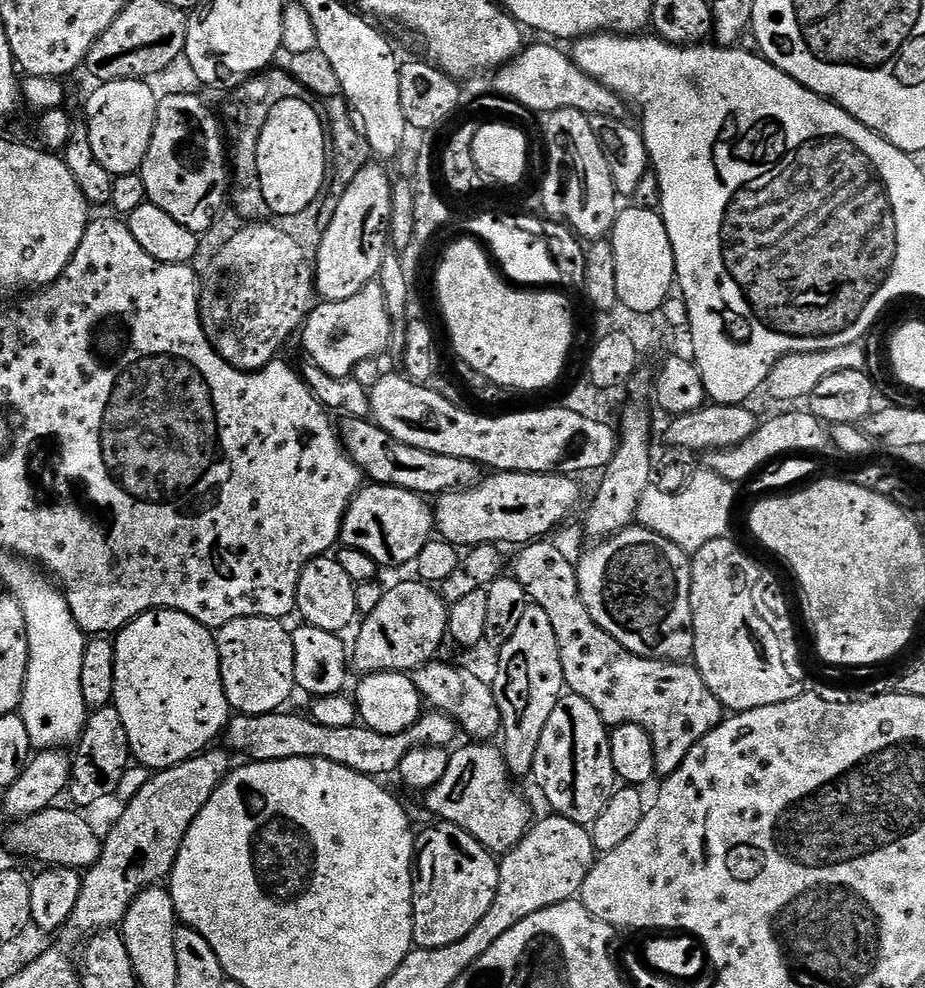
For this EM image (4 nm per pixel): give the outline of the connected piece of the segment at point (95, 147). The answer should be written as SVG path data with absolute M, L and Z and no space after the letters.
M147 79L106 80L95 85L92 97L88 100L84 112L88 115L88 136L86 142L92 148L92 156L113 178L125 176L131 172L139 173L142 162L150 150L150 142L156 129L156 105L158 95Z

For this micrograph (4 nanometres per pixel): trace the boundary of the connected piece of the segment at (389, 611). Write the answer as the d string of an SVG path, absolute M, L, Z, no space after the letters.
M419 579L404 580L385 591L383 598L372 612L363 617L356 636L356 645L351 645L350 660L360 674L369 672L403 672L411 674L416 669L435 661L436 651L444 636L449 635L448 614L450 608L435 587Z

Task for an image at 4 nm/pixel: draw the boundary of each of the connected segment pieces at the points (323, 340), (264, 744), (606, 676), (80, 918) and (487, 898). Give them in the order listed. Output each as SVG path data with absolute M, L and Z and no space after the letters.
M367 284L354 298L325 300L317 303L302 325L304 348L315 367L335 379L351 377L360 362L389 351L394 319L387 310L383 286Z
M288 710L279 712L271 712L270 714L262 714L261 716L245 716L236 714L229 719L226 729L226 740L228 736L227 747L233 753L245 752L249 761L258 760L285 760L286 758L322 758L330 762L338 762L342 766L346 766L355 772L361 772L364 776L373 778L381 778L380 776L388 776L397 771L402 762L402 758L406 758L406 754L410 754L412 748L421 746L448 746L451 740L458 736L458 724L449 713L439 710L428 710L421 715L420 720L412 728L407 728L402 734L397 736L383 736L374 730L363 726L322 726L318 722L314 722L307 715L291 716Z
M533 542L523 545L516 556L514 578L526 589L531 603L546 610L557 634L564 667L564 683L575 695L586 698L595 706L605 724L637 724L650 734L656 755L656 776L663 778L678 770L686 754L710 730L714 730L722 719L722 706L718 698L706 686L700 672L691 663L675 660L654 660L651 656L635 656L619 644L606 630L592 621L588 607L580 597L580 587L576 577L576 564L568 561L568 556L560 548L548 542Z
M216 746L205 750L199 756L192 756L173 768L159 769L136 793L132 801L124 808L124 813L116 820L116 825L103 837L100 849L100 860L87 869L82 876L82 890L78 894L78 906L74 910L71 923L76 924L80 932L95 934L101 930L112 930L123 925L124 915L130 910L134 898L147 888L167 881L180 853L182 842L186 838L188 828L198 818L198 814L210 802L214 790L228 777L234 767L233 753L223 747Z
M447 822L437 823L437 828L432 828L424 837L419 837L418 851L414 856L414 887L412 890L412 939L416 948L441 948L442 946L450 946L454 942L458 942L462 938L466 938L470 934L470 930L474 930L474 926L478 926L478 922L482 922L482 918L490 910L490 906L496 897L496 891L500 885L500 866L497 857L488 849L482 847L478 841L466 830L462 830L457 824Z

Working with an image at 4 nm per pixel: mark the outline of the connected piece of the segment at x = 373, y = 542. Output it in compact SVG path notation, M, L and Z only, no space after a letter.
M369 483L361 487L356 497L350 502L350 506L344 515L344 521L340 527L339 543L346 548L356 548L370 558L376 560L377 565L384 564L408 564L411 565L419 558L422 548L434 536L434 508L426 502L425 497L419 492L411 492L406 488L399 488L393 484Z

